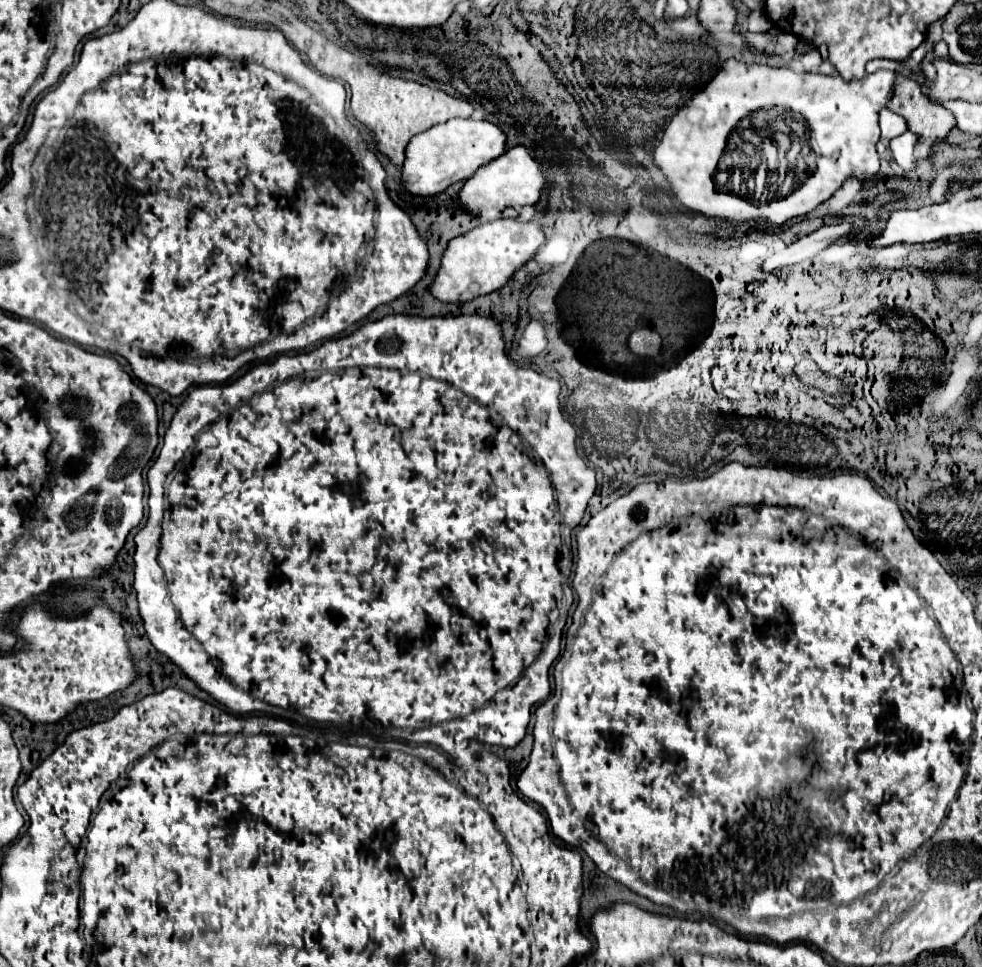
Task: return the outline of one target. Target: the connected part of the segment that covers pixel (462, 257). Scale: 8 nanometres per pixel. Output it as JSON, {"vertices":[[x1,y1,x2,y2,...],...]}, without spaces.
{"vertices":[[497,219,483,223,481,227,449,243,447,251,443,253,439,273,431,285,431,293,435,299,445,303,465,303,475,297,499,291,525,263,535,257,537,249,545,241,545,231,531,221,525,223,519,219]]}

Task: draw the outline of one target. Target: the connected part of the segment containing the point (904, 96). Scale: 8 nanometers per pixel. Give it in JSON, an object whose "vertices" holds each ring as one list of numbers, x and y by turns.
{"vertices":[[897,75,895,97,889,109,905,117,909,129,919,133,921,141,943,139,955,127,955,117,951,117,951,113,941,105,931,103,925,89,903,75]]}

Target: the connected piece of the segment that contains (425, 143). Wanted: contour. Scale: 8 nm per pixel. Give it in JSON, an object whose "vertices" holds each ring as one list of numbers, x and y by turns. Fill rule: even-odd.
{"vertices":[[451,119,411,139,411,145,407,145,407,163,403,163,403,183,413,195,435,195,453,183,469,179,481,165,497,159,507,149,507,135,495,123]]}

